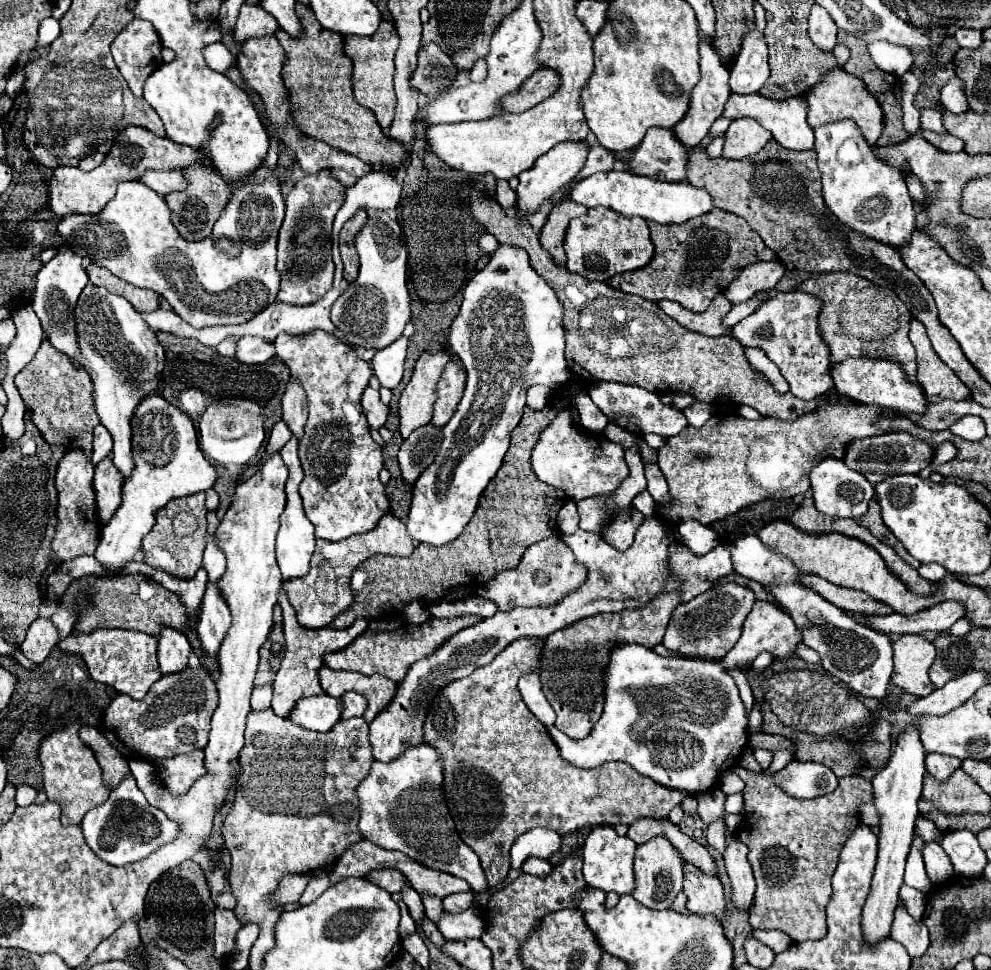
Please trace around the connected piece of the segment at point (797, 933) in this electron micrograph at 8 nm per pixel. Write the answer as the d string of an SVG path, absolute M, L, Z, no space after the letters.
M740 766L734 772L746 782L742 792L746 814L734 836L748 846L756 878L749 923L753 929L782 930L794 942L824 938L826 906L832 898L830 878L848 834L860 824L860 806L872 802L872 784L862 776L846 776L832 794L798 800L776 786L768 772L754 774Z

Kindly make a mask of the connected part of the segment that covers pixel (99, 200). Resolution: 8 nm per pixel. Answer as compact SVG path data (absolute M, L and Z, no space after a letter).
M126 126L124 132L118 134L116 144L112 144L106 160L92 172L82 172L80 168L56 168L54 178L50 182L50 206L58 216L68 214L100 214L100 210L114 198L116 186L126 180L140 180L146 170L184 170L196 162L204 162L204 156L188 146L174 144L168 138L158 138L156 134Z

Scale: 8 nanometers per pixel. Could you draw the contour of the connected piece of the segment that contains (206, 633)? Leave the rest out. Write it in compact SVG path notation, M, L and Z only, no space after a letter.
M210 584L204 594L196 626L204 656L218 658L218 650L224 640L224 634L228 632L228 626L230 626L230 610L226 602L220 598L216 584Z

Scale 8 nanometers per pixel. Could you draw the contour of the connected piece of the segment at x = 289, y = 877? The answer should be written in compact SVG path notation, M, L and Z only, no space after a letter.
M286 874L282 878L276 894L274 894L276 902L284 902L284 904L298 902L304 888L306 888L306 884L308 884L308 880L310 880L308 874Z

